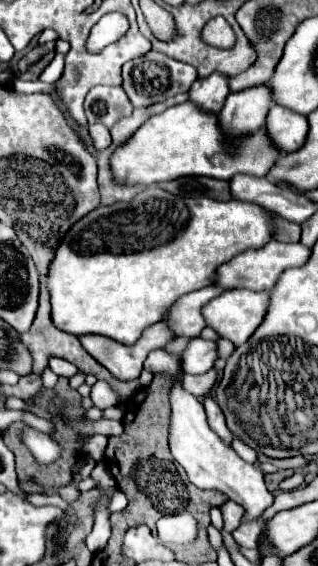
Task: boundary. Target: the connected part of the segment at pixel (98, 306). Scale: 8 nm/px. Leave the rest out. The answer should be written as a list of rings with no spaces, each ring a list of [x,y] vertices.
[[[155,185],[129,203],[101,205],[83,217],[59,245],[49,267],[49,293],[53,323],[73,335],[101,333],[123,345],[133,345],[147,327],[161,321],[175,301],[191,291],[209,287],[217,267],[245,249],[263,247],[273,237],[273,215],[261,205],[241,201],[215,201],[209,197],[179,197]]]

